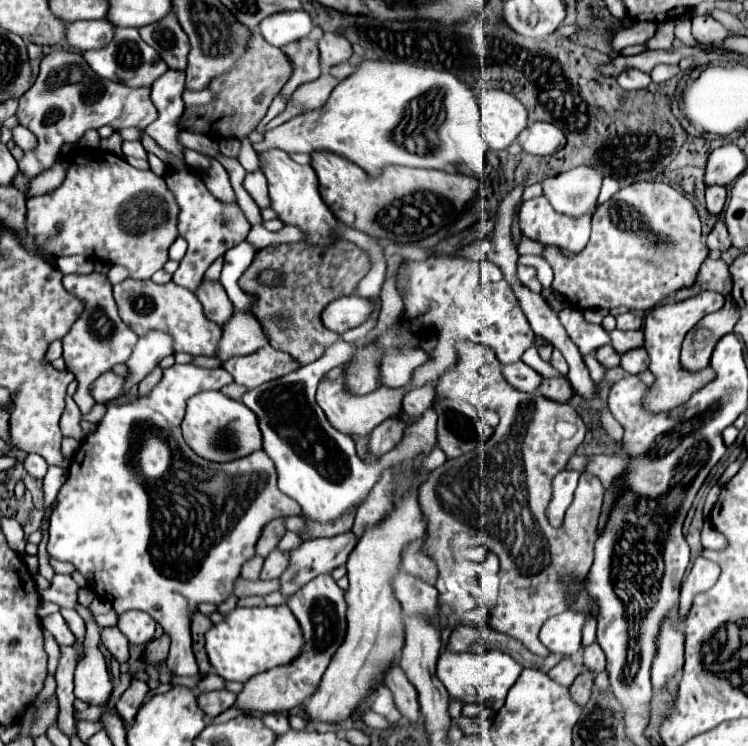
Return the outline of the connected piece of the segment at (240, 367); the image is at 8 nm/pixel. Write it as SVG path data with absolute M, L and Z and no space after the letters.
M262 347L248 357L228 359L228 363L224 363L222 367L234 377L238 385L250 389L260 383L280 379L288 371L294 371L296 363L292 361L290 355L284 355L274 347Z

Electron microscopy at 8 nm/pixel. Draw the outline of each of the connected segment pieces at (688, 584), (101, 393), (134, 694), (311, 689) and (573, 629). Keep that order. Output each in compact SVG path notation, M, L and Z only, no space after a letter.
M698 555L694 559L694 565L692 565L686 581L682 583L682 589L680 589L680 609L678 609L678 613L682 617L686 617L694 595L704 591L704 589L710 589L716 583L718 575L720 575L720 567L712 567L712 563L708 559L704 559L702 555Z
M106 371L96 379L96 383L92 383L92 397L98 403L112 403L124 393L124 383L124 377L116 375L114 371Z
M134 679L134 681L130 683L130 687L122 693L122 697L120 697L118 703L116 703L116 711L118 711L118 715L122 717L124 723L134 721L134 717L136 717L138 709L142 707L148 691L150 691L150 687L148 687L144 681Z
M318 575L316 579L306 583L300 591L296 591L296 595L292 595L292 599L288 599L288 607L292 609L294 617L302 627L304 647L300 655L288 665L254 675L250 681L244 683L244 689L240 691L236 705L250 713L288 713L292 707L298 707L306 697L314 695L328 663L332 661L332 655L336 653L336 647L340 647L344 641L348 629L348 605L344 599L344 591L336 585L336 581L330 575Z
M564 611L544 621L538 637L548 651L570 657L576 651L580 651L582 625L584 625L584 615L574 611Z

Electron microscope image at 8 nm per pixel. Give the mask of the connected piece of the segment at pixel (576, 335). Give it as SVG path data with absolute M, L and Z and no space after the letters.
M564 307L562 311L558 311L560 323L564 325L568 337L576 343L576 347L580 349L582 355L594 353L598 347L608 345L608 333L600 327L600 325L592 325L582 317L580 309L574 307Z

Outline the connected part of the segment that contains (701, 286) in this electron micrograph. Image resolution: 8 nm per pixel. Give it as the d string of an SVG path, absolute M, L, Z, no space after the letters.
M706 259L698 271L698 277L694 281L694 285L690 287L684 287L680 291L676 291L676 299L688 299L692 295L698 295L700 291L706 291L706 289L712 289L712 291L718 291L722 295L730 295L732 291L732 279L730 279L730 273L728 273L728 265L718 259L718 261L712 261L712 259Z

